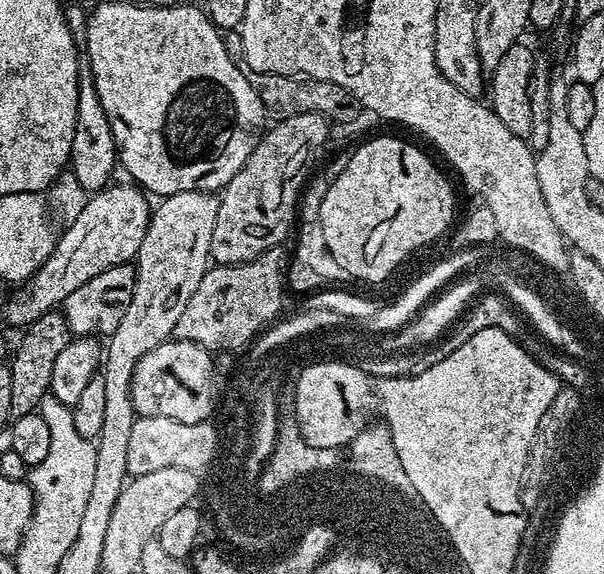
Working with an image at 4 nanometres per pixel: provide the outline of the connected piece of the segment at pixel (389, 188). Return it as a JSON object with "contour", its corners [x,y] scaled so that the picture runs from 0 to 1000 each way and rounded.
{"contour":[[[637,235],[586,261],[568,301],[553,308],[535,348],[531,395],[540,430],[563,470],[584,486],[631,493],[682,437],[709,427],[743,395],[750,382],[750,326],[737,305],[684,249]]]}

